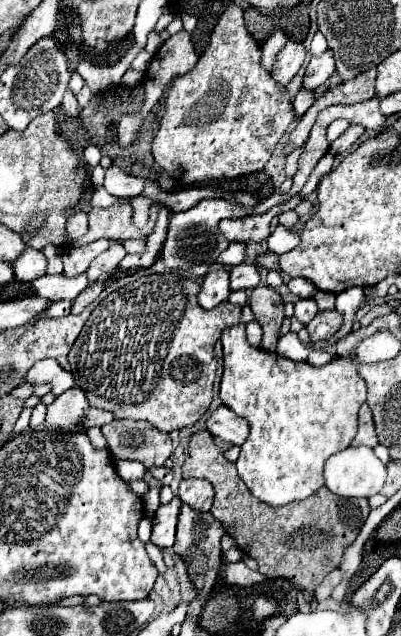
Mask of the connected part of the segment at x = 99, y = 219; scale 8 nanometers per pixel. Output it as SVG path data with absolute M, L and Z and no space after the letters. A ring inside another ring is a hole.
M119 203L119 205L111 205L107 209L101 209L101 207L95 207L91 209L91 227L87 231L87 235L79 241L73 241L73 245L69 247L75 247L79 243L91 243L91 241L97 241L97 239L109 239L109 241L125 241L125 239L147 239L153 229L155 229L155 223L157 223L157 215L161 211L161 205L159 203L153 203L151 205L151 219L149 219L149 225L145 229L137 229L131 225L131 217L129 217L129 205L127 203Z

